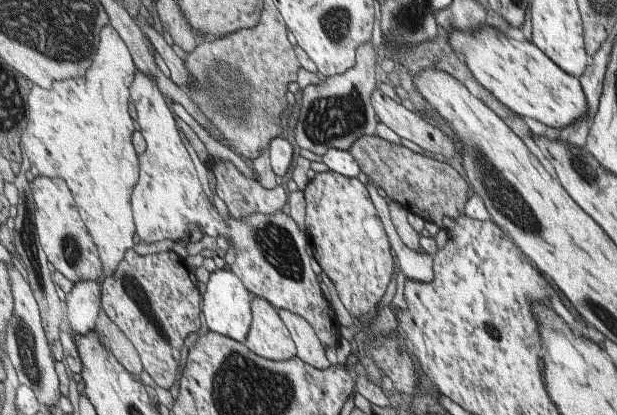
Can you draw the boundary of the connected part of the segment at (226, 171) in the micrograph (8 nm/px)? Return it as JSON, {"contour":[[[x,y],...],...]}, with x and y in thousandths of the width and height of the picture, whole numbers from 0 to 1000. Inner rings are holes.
{"contour":[[[340,383],[334,395],[345,414],[350,434],[348,465],[370,504],[370,513],[381,530],[404,523],[408,513],[449,513],[465,494],[468,460],[457,448],[433,455],[420,434],[394,422],[376,388]]]}

